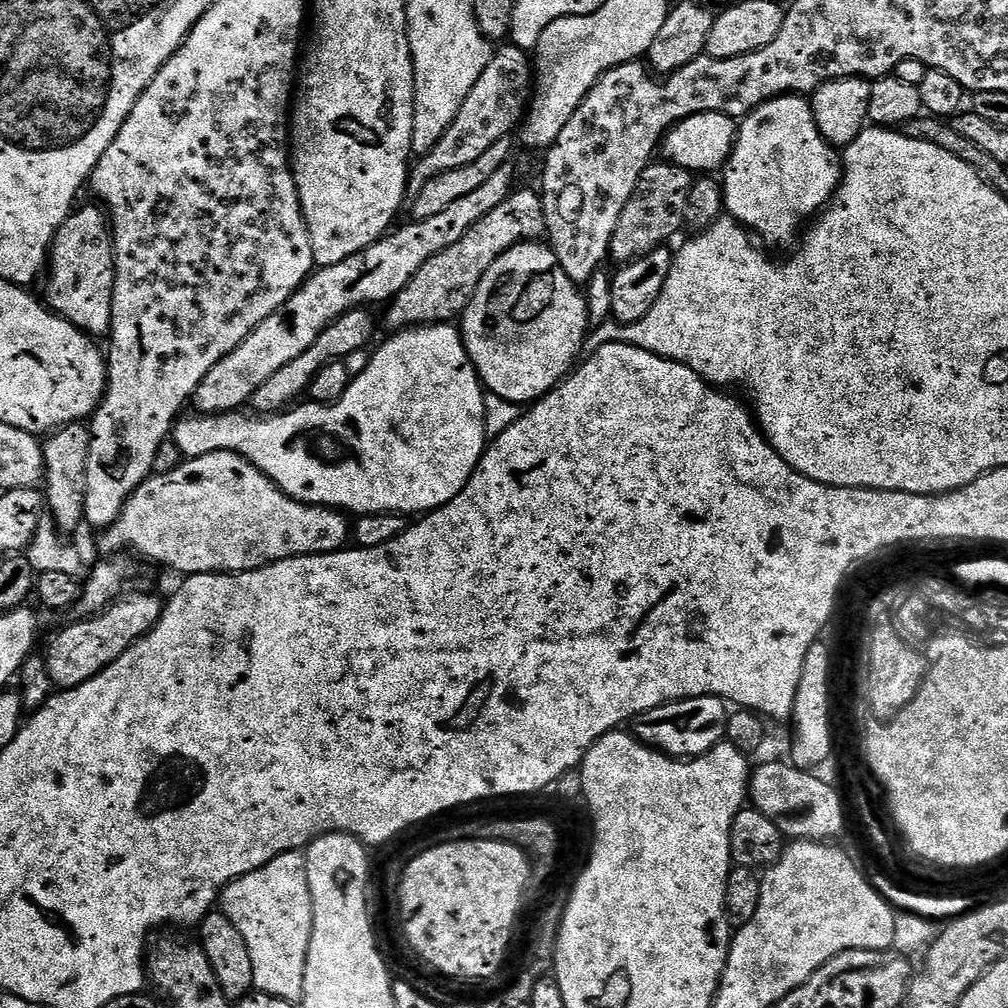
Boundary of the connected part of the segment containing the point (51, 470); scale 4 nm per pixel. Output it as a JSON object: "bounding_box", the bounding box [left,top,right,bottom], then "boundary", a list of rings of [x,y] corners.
{"bounding_box":[42,423,91,534],"boundary":[[[83,423],[57,428],[43,441],[44,476],[42,495],[46,512],[61,534],[76,532],[84,524],[86,510],[86,458],[90,458],[91,431]]]}

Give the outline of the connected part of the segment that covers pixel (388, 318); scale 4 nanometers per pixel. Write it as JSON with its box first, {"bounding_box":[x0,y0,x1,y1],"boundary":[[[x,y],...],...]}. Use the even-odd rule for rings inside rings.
{"bounding_box":[382,187,545,334],"boundary":[[[521,187],[513,191],[511,196],[502,202],[502,206],[490,210],[486,218],[481,218],[459,242],[454,242],[442,254],[434,254],[410,282],[406,282],[403,290],[388,301],[382,324],[389,329],[389,333],[395,334],[410,328],[418,328],[430,324],[446,324],[463,317],[468,309],[468,303],[474,298],[478,290],[478,282],[510,250],[515,244],[521,242],[536,242],[545,235],[544,226],[544,201],[539,191],[531,192],[530,189]]]}

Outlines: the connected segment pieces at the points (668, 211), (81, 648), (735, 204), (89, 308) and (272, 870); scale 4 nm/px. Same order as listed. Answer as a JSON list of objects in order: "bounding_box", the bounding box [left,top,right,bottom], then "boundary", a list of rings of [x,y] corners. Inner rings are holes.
[{"bounding_box":[610,162,693,265],"boundary":[[[653,162],[642,174],[634,194],[630,194],[630,202],[626,202],[626,210],[622,210],[622,218],[618,218],[618,227],[614,229],[614,238],[610,242],[610,256],[617,265],[629,264],[639,256],[650,254],[656,248],[665,247],[668,239],[679,228],[685,227],[688,195],[692,189],[693,173],[687,168],[679,168],[671,162]]]},{"bounding_box":[46,591,165,689],"boundary":[[[125,591],[123,595],[112,601],[98,616],[77,619],[77,624],[64,628],[52,640],[46,651],[48,673],[57,689],[77,688],[90,678],[94,678],[102,670],[106,670],[134,642],[138,642],[155,626],[164,612],[165,601],[159,600],[152,592]]]},{"bounding_box":[722,94,841,244],"boundary":[[[800,94],[776,96],[759,104],[739,121],[736,145],[732,147],[732,154],[722,172],[724,207],[731,219],[744,225],[749,233],[757,237],[760,235],[766,243],[788,244],[801,235],[802,229],[813,217],[827,208],[829,200],[840,187],[841,175],[841,157],[837,149],[822,138],[814,122],[811,103]]]},{"bounding_box":[46,207,116,338],"boundary":[[[77,207],[56,231],[50,249],[50,267],[46,272],[46,304],[51,311],[71,322],[81,332],[99,338],[107,337],[112,331],[116,250],[112,246],[112,229],[105,209],[95,207]]]},{"bounding_box":[218,852,312,1002],"boundary":[[[287,852],[254,870],[240,876],[225,886],[218,901],[219,907],[238,926],[246,946],[250,946],[250,962],[254,962],[255,991],[265,996],[276,996],[279,1000],[300,1002],[304,999],[304,975],[312,937],[312,899],[306,878],[305,853]]]}]

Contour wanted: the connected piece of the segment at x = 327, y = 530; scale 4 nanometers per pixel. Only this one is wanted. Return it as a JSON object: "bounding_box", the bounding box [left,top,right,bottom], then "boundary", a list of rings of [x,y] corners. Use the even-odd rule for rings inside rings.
{"bounding_box":[100,452,350,574],"boundary":[[[215,452],[180,463],[184,464],[169,472],[161,471],[149,476],[147,482],[130,497],[120,517],[101,535],[104,537],[100,540],[100,548],[104,554],[137,552],[156,564],[165,564],[183,574],[239,574],[265,568],[292,556],[321,556],[327,552],[339,552],[349,543],[350,520],[345,513],[335,508],[319,508],[316,504],[292,500],[245,456]]]}

